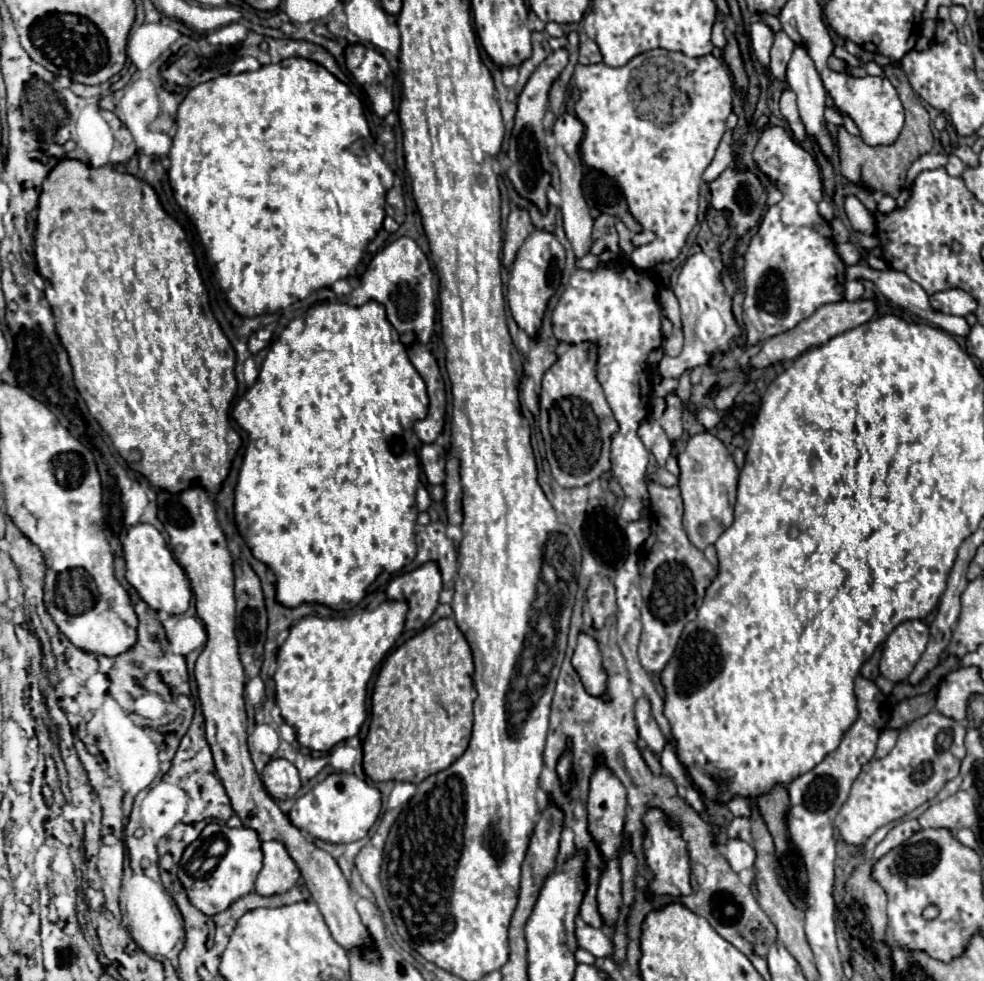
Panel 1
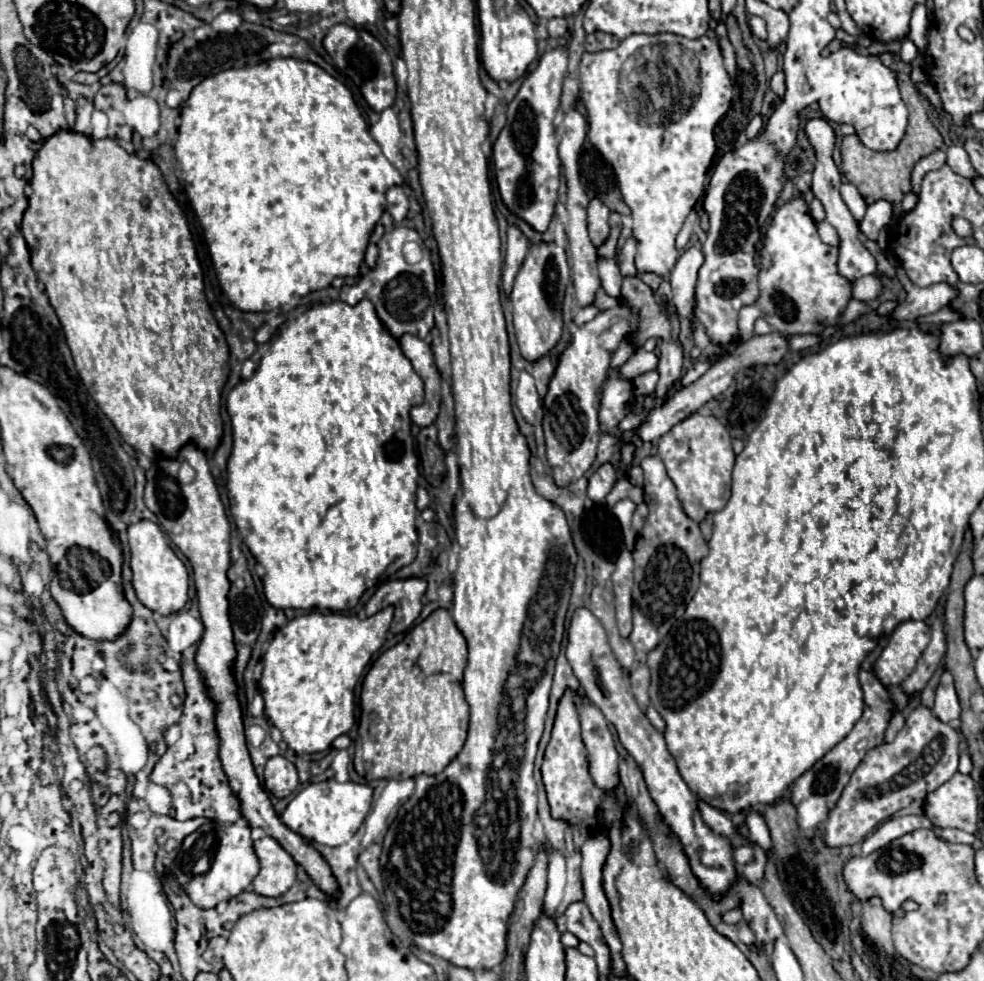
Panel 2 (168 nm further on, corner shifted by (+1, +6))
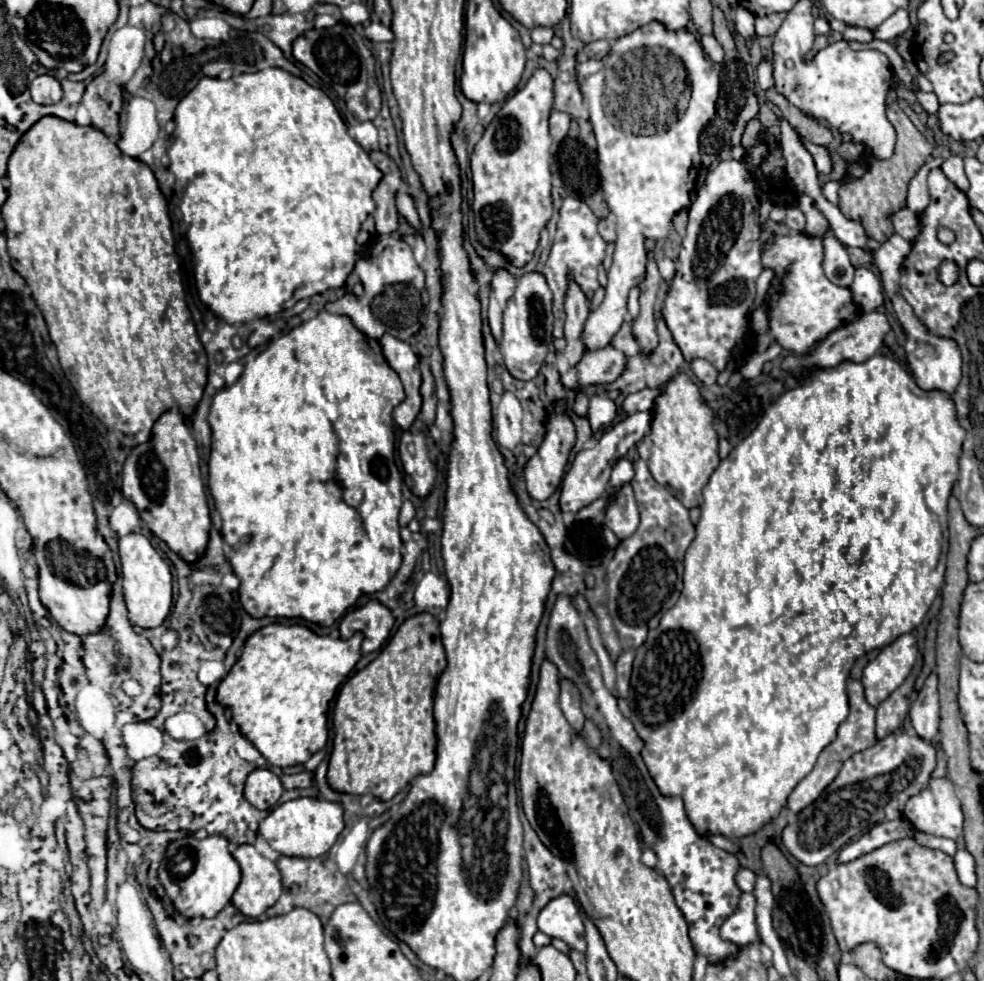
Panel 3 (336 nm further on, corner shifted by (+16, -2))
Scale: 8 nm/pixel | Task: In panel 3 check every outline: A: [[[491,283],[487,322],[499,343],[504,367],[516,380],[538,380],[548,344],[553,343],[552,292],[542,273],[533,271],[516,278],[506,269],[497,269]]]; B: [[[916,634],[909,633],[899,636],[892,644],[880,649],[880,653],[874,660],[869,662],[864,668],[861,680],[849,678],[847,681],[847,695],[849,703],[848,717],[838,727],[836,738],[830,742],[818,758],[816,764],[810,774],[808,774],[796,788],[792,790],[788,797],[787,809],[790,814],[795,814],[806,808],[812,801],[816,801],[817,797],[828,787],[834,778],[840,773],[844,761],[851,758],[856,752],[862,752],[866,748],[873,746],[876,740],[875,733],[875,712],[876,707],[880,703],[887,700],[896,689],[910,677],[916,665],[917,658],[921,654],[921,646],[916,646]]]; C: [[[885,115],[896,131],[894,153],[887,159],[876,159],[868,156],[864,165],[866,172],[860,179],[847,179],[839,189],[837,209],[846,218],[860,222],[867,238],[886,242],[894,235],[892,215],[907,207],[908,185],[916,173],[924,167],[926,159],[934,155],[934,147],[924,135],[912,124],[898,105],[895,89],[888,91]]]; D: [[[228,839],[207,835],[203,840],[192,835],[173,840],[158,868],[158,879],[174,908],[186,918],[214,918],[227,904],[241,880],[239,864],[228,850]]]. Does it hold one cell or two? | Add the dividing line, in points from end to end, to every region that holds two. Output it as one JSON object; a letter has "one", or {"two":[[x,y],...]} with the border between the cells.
{"A":{"two":[[517,278],[513,294],[507,300],[502,313],[502,334],[499,341]]},"B":{"two":[[861,680],[865,700],[874,709]]},"C":"one","D":"one"}

